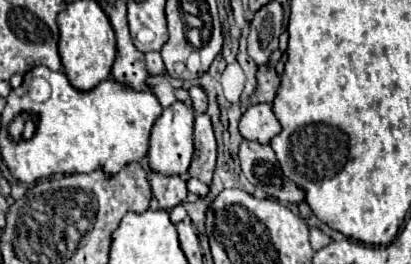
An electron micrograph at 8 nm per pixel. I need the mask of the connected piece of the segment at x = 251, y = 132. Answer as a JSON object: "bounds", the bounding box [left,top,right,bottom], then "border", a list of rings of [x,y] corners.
{"bounds":[239,102,281,144],"border":[[[261,102],[261,104],[249,106],[247,112],[243,112],[241,122],[239,122],[239,132],[243,138],[269,144],[271,138],[281,132],[281,124],[277,116],[273,114],[271,106]]]}

